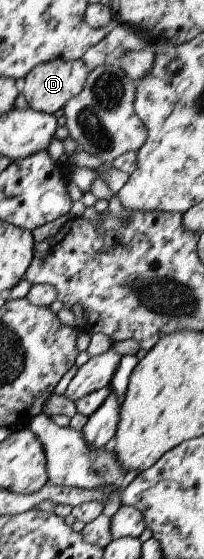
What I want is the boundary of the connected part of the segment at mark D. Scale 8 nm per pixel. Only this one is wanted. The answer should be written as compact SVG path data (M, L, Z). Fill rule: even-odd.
M83 59L44 62L25 76L23 96L33 110L54 115L71 98L81 94L89 71Z

